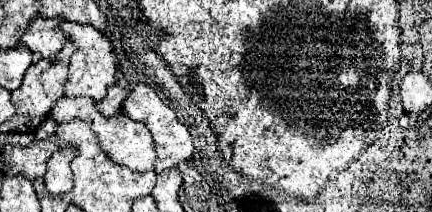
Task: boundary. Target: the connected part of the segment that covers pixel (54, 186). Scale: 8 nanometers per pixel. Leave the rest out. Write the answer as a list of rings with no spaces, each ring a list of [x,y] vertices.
[[[74,145],[64,149],[56,149],[48,161],[48,173],[44,177],[44,185],[50,195],[64,195],[73,187],[73,174],[70,169],[72,159],[76,157]]]

